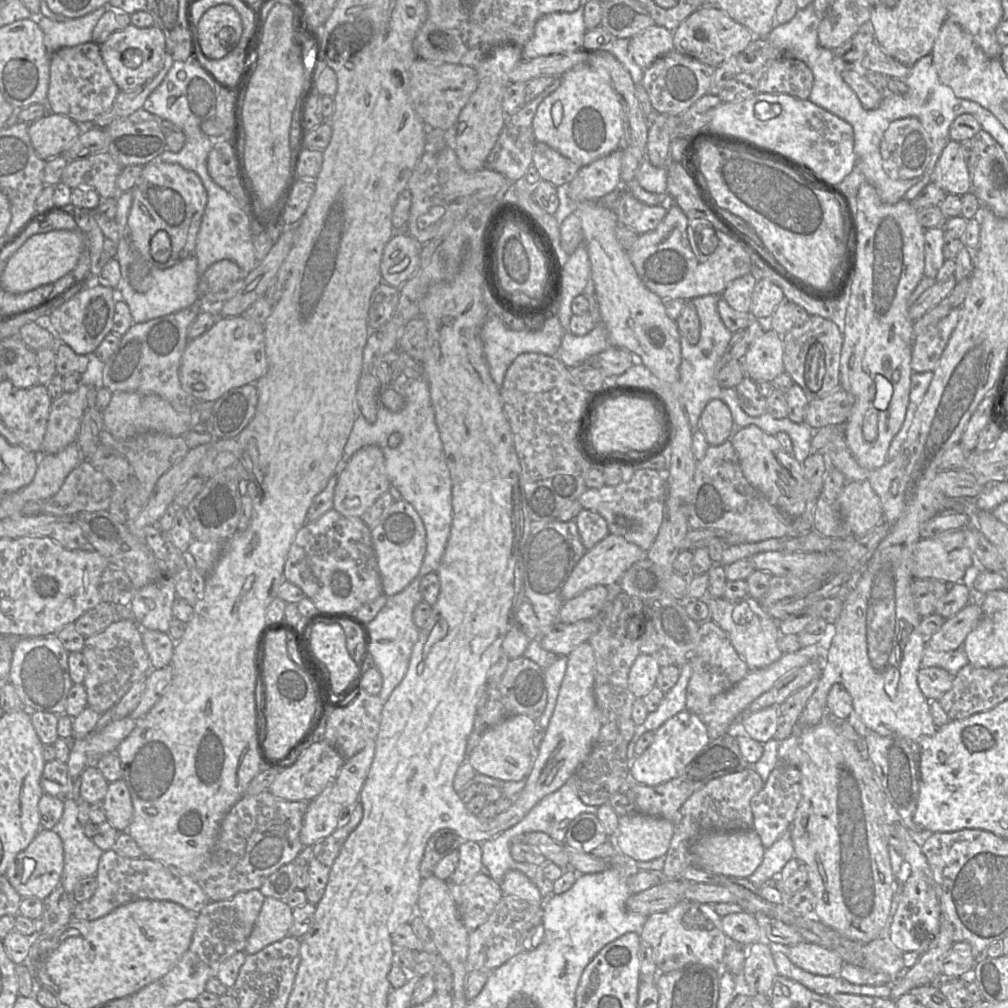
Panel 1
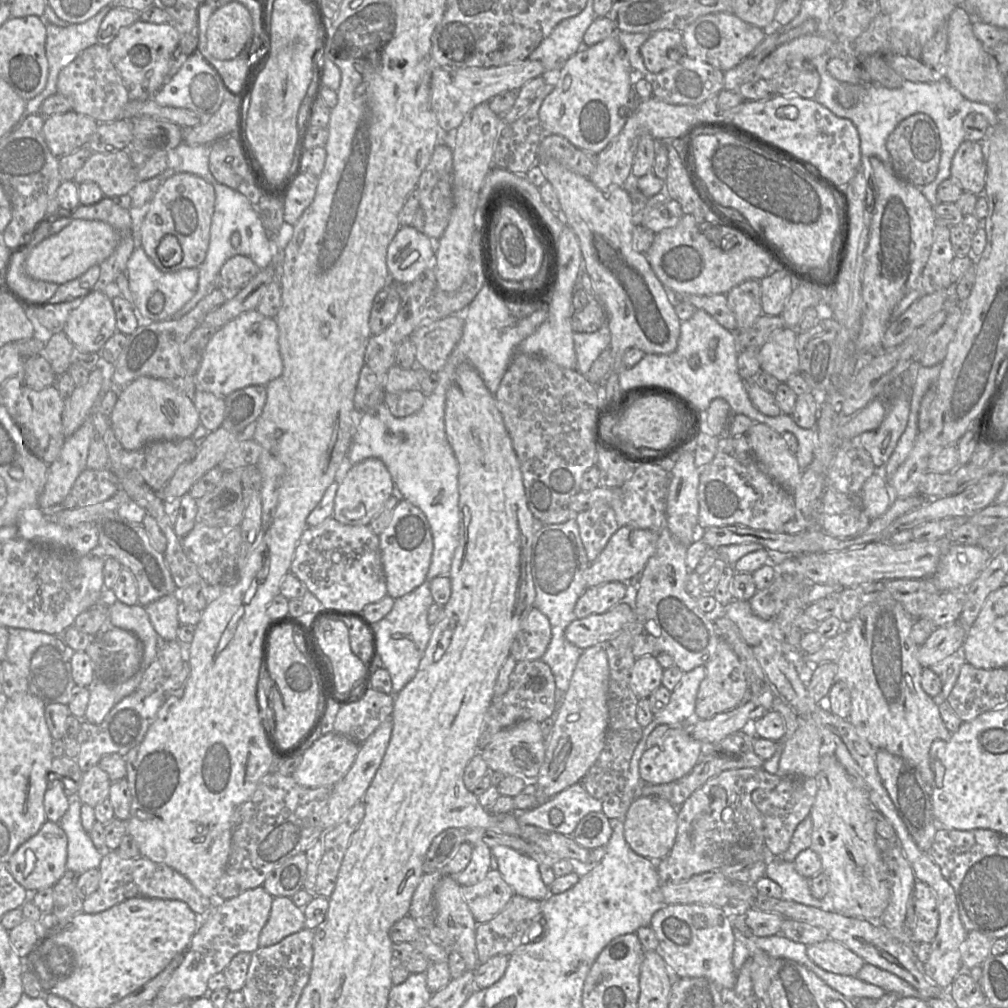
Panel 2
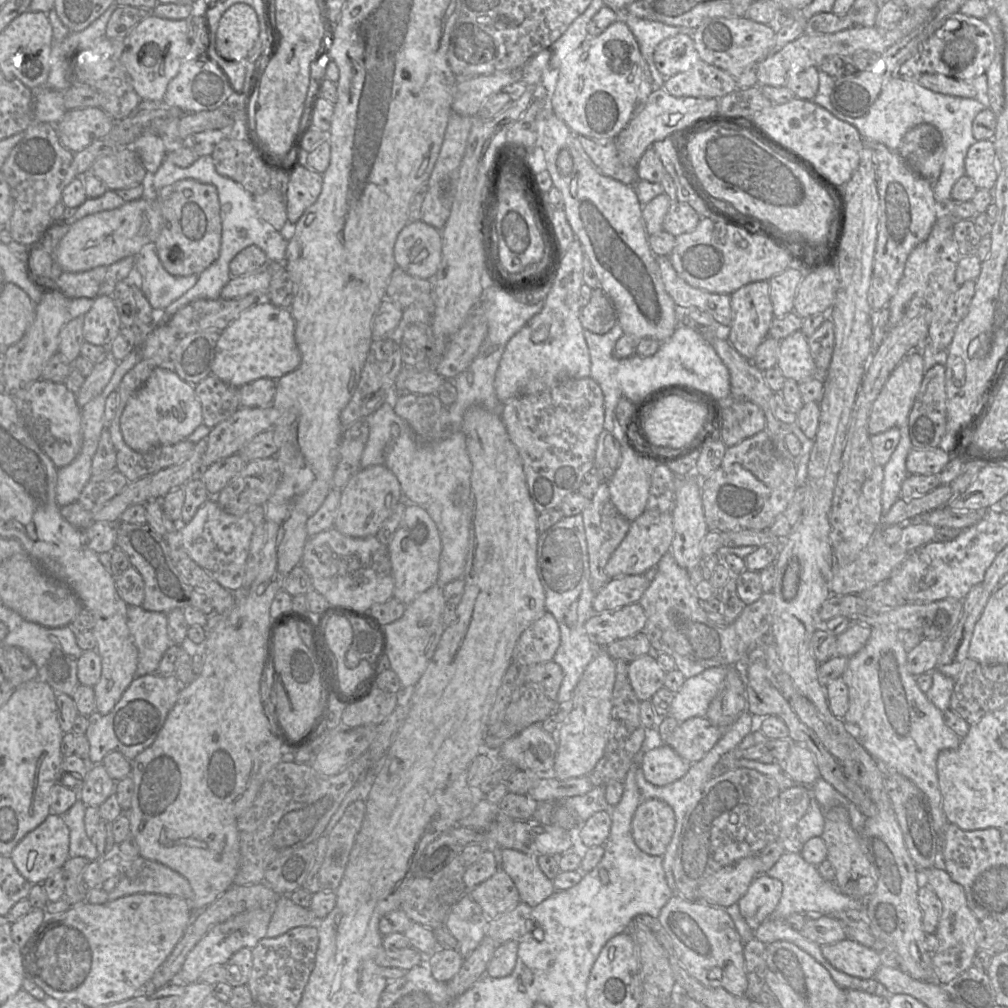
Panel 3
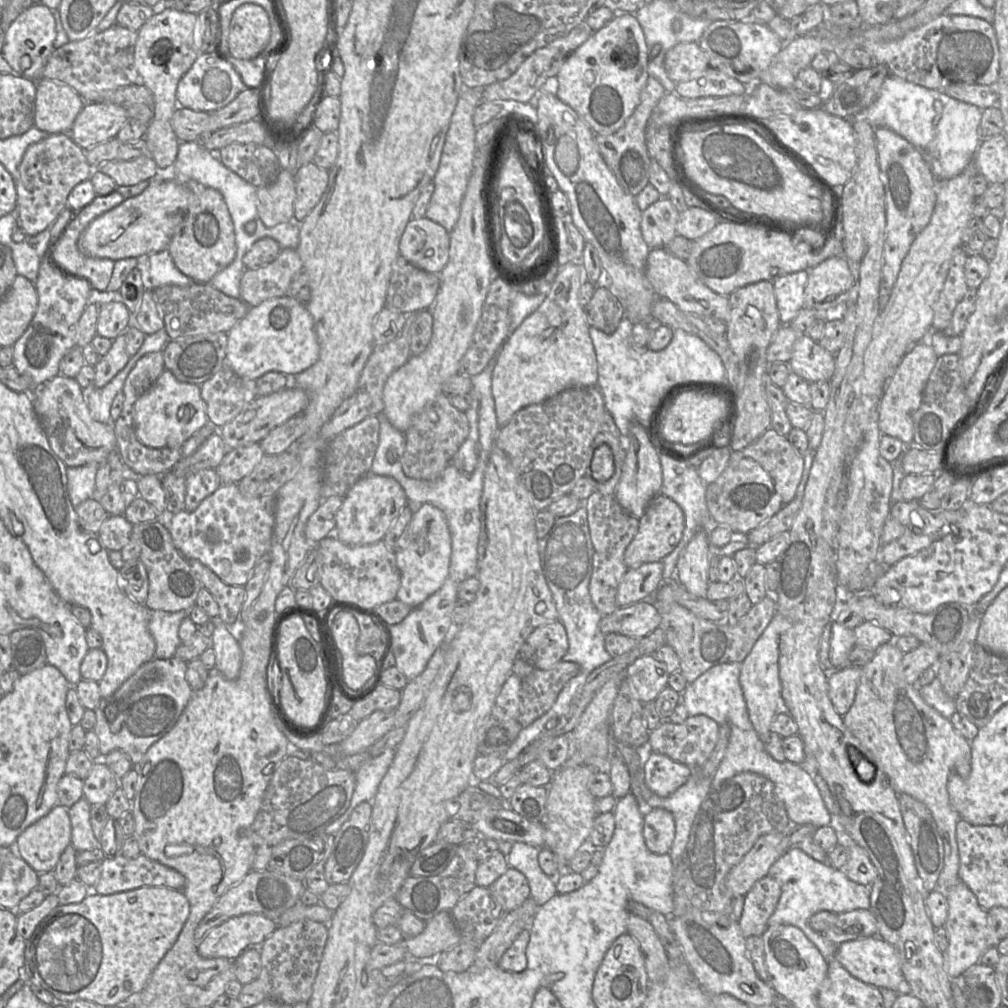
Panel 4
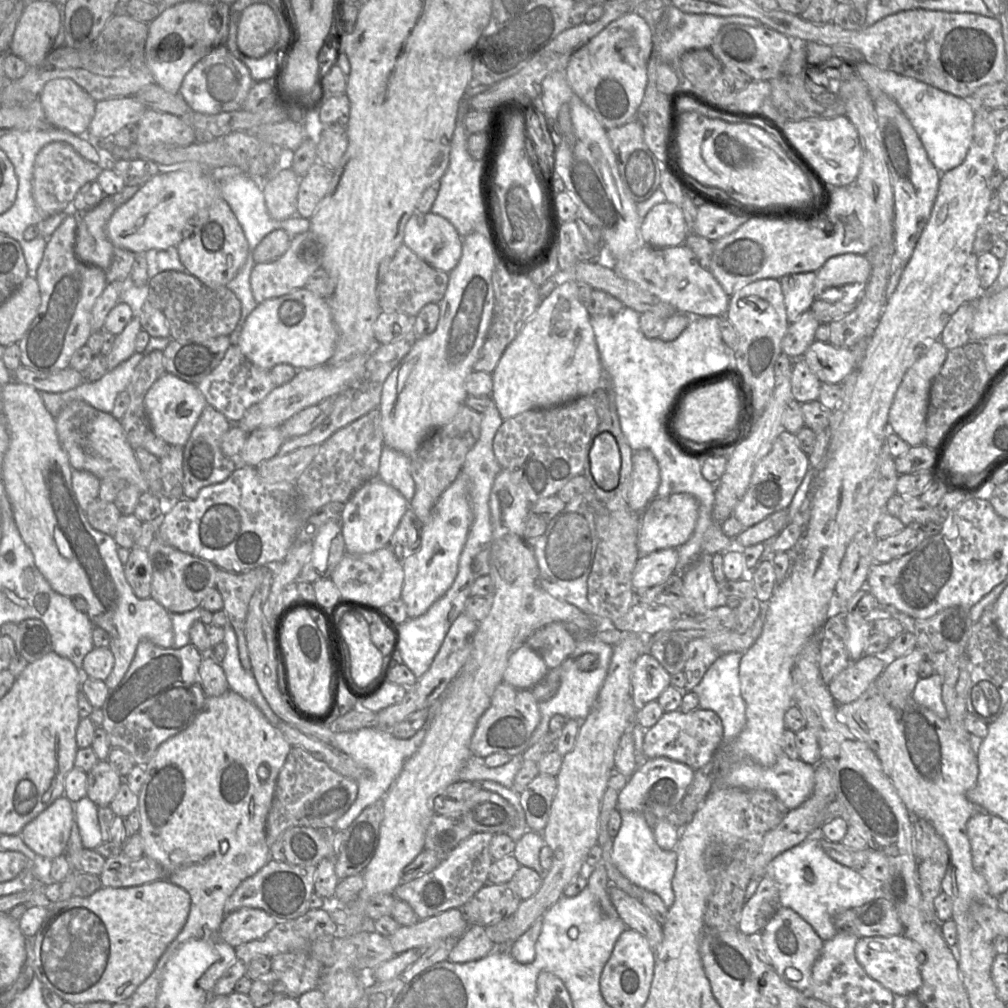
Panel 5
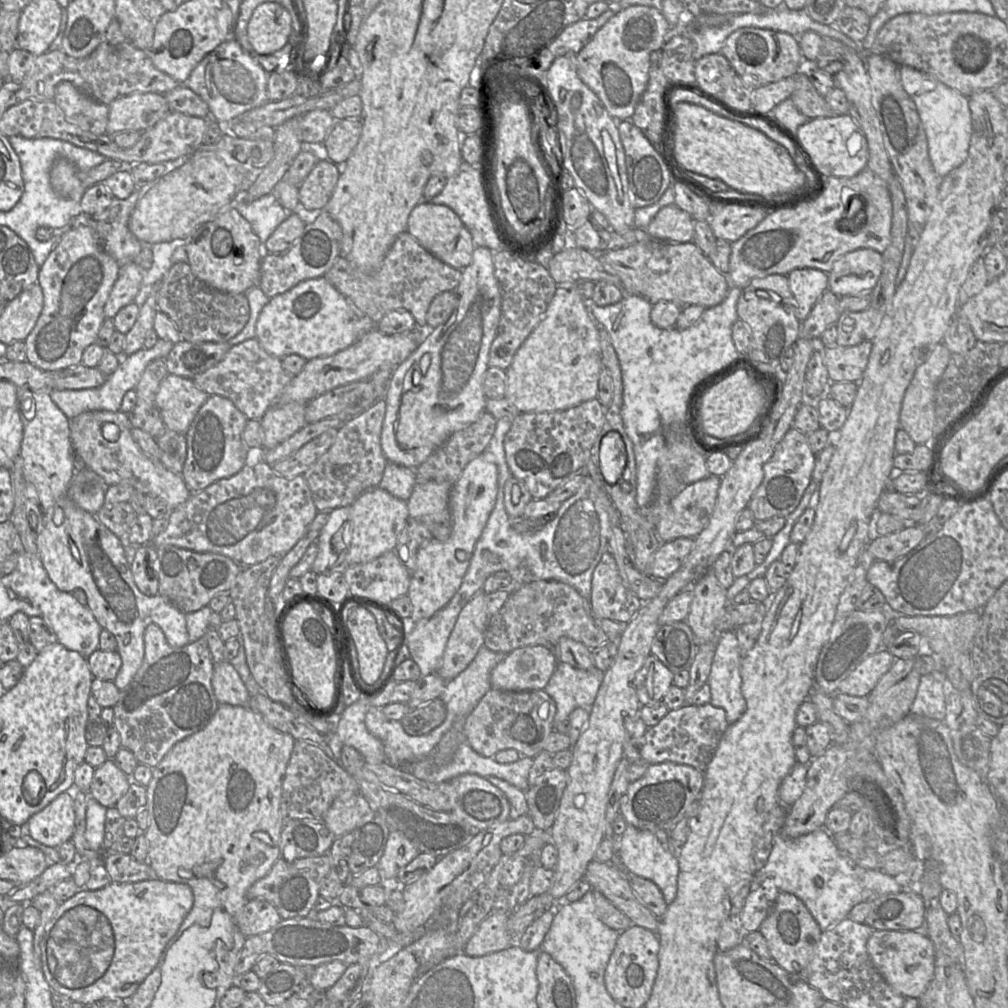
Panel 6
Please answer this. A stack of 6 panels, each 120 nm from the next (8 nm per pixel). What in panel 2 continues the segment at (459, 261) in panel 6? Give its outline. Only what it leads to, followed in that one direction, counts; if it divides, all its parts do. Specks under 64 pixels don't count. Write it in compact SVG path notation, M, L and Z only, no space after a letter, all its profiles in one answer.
M401 226L387 250L387 268L392 284L407 285L433 263L435 242L413 226Z

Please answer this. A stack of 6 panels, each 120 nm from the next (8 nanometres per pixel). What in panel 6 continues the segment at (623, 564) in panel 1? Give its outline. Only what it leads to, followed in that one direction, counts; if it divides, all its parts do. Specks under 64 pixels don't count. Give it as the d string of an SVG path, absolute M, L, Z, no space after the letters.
M712 474L686 485L671 499L667 511L655 526L662 543L698 536L712 515L720 482L721 477Z

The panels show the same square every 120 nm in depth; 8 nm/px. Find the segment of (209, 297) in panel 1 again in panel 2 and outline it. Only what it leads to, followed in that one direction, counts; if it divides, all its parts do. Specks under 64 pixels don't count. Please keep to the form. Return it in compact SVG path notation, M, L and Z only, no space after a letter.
M235 255L221 267L217 279L217 288L241 289L259 270L249 257Z

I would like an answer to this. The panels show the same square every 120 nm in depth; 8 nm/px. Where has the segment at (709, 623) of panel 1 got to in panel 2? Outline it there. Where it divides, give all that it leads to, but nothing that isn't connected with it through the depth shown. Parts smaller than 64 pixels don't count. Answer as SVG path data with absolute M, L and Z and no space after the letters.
M720 638L715 655L705 665L705 668L706 676L700 683L696 698L696 719L709 719L717 714L732 710L750 696L746 667L724 639Z

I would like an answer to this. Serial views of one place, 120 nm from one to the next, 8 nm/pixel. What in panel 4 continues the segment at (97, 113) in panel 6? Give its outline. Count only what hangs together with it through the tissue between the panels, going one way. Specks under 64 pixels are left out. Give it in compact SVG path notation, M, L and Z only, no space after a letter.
M37 80L34 126L48 134L69 133L85 100L59 80Z

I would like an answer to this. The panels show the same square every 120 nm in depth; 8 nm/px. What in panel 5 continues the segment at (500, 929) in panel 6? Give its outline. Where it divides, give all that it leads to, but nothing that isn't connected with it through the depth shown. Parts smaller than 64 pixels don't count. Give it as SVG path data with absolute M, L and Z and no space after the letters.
M469 926L466 932L457 940L449 953L448 961L453 963L465 963L481 959L499 949L489 939L485 932L485 926Z

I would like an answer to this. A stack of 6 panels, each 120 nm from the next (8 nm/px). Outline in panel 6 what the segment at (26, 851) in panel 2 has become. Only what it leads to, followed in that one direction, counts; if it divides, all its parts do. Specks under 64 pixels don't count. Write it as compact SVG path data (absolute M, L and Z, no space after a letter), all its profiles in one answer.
M74 793L59 794L41 811L30 817L25 833L36 841L57 848L71 840L75 832Z

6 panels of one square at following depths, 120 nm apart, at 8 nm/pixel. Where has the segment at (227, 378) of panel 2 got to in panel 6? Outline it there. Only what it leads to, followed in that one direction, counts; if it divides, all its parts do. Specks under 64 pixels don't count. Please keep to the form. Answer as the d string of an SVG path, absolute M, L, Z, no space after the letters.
M324 277L301 281L289 291L270 299L256 323L256 339L270 355L283 359L296 354L306 361L332 356L350 347L360 337L376 327L375 323L348 300Z

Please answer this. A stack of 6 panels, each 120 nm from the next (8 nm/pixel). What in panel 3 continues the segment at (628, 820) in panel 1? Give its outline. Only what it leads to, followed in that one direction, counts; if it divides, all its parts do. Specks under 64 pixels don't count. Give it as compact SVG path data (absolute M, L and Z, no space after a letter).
M642 799L632 819L632 836L637 847L651 856L663 856L675 830L672 807L659 799Z

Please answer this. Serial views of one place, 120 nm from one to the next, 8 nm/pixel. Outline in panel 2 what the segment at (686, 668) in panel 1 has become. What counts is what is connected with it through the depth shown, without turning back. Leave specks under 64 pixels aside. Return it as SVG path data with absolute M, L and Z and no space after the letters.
M699 666L685 672L674 690L671 692L668 705L658 714L655 714L650 724L643 728L642 738L646 738L661 724L670 727L686 725L695 718L696 698L700 683L706 676L705 666Z

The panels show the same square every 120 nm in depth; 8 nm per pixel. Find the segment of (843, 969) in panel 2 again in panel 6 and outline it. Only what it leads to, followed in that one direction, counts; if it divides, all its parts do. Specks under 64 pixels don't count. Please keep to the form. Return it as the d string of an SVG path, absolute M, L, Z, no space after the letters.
M874 931L866 947L875 969L896 993L905 998L918 999L934 977L934 945L924 931Z

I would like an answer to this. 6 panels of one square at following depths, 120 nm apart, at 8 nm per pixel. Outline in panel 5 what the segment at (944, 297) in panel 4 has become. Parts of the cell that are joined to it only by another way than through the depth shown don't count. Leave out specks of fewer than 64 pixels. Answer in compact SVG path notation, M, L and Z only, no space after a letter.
M972 253L966 260L960 274L960 280L947 300L948 315L954 314L964 302L978 300L986 291L981 286L977 272L978 256Z

